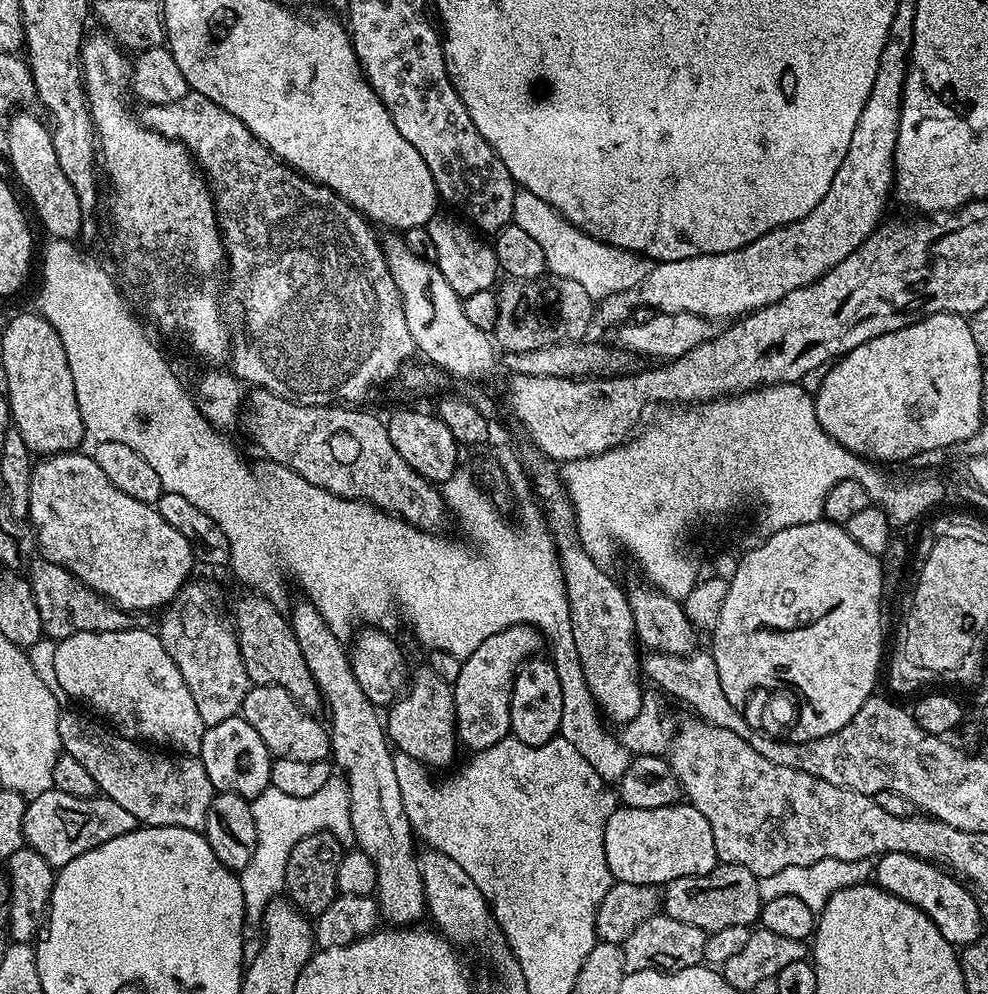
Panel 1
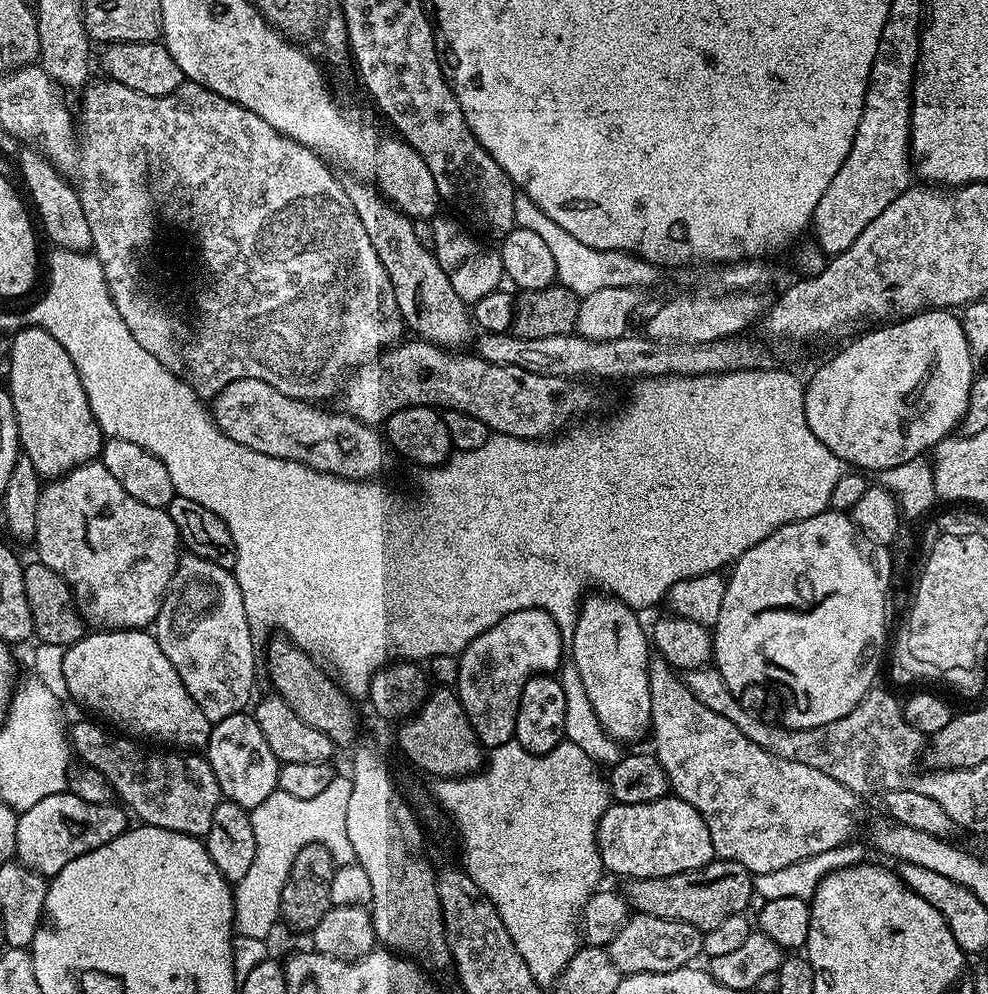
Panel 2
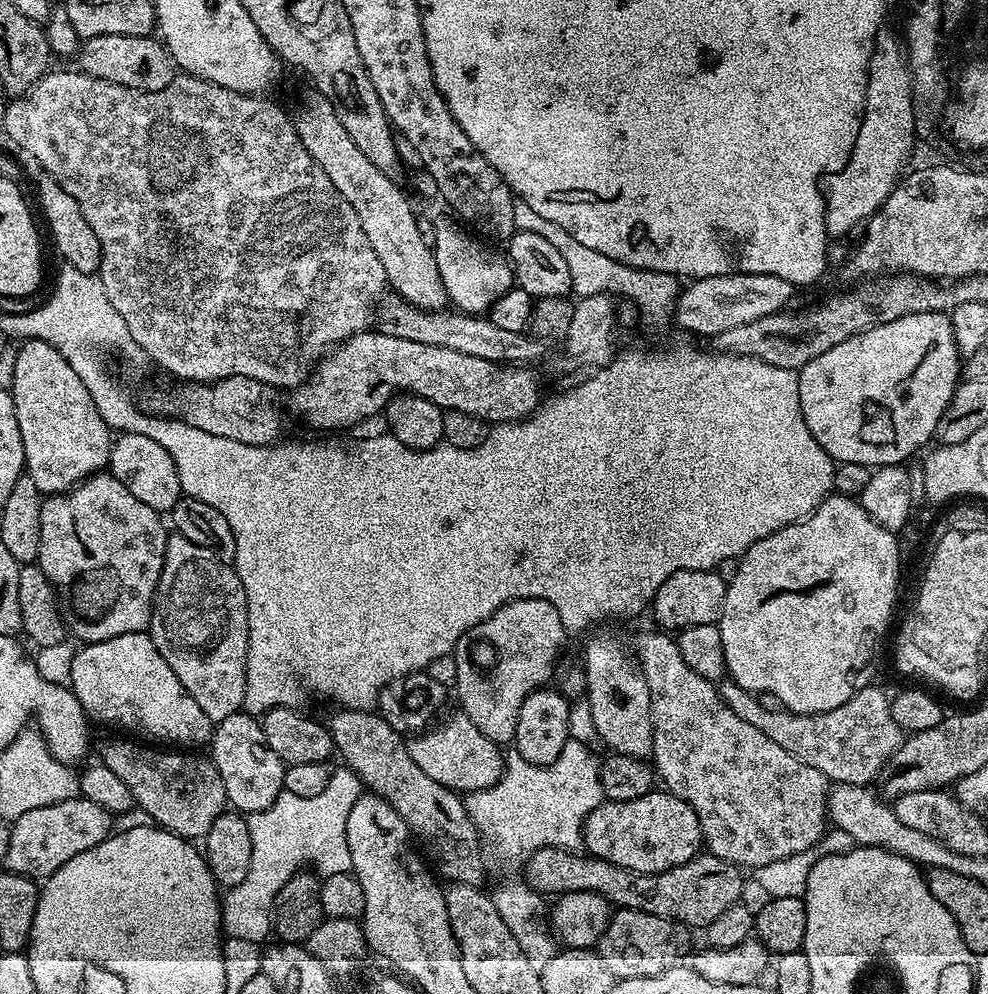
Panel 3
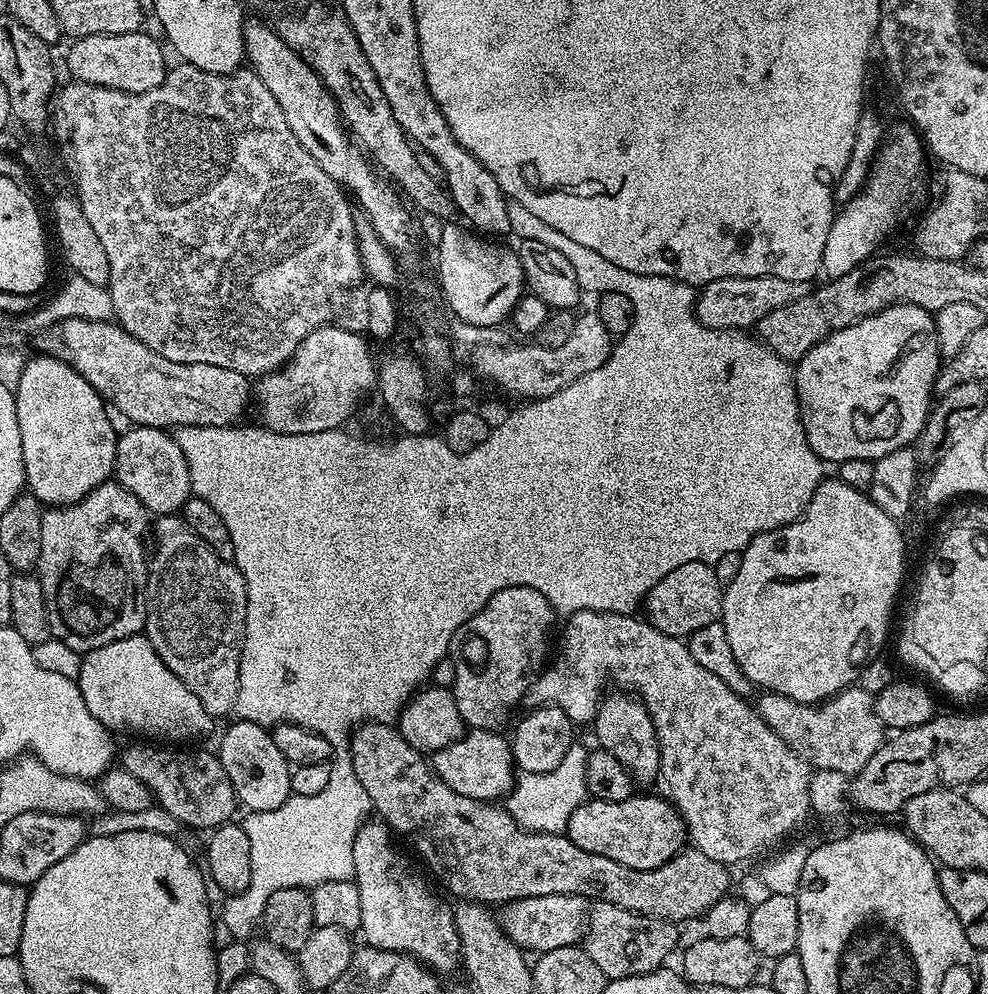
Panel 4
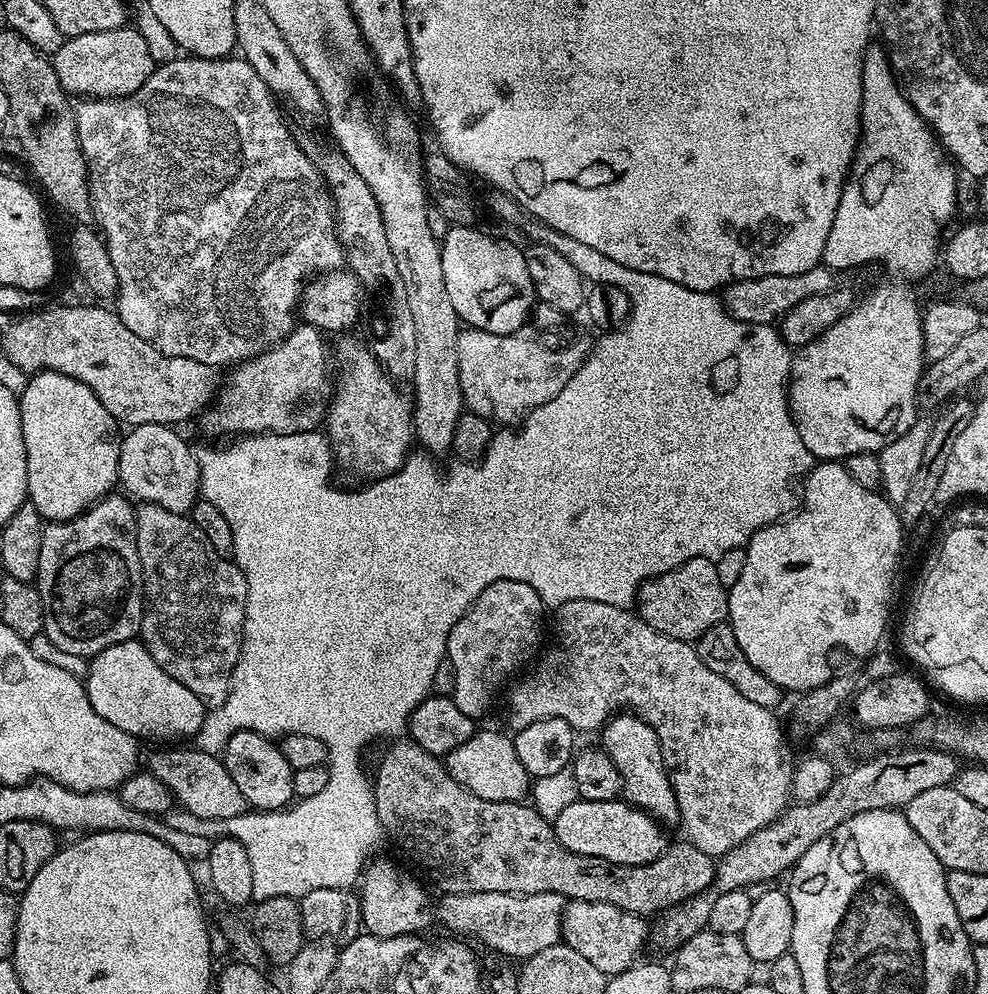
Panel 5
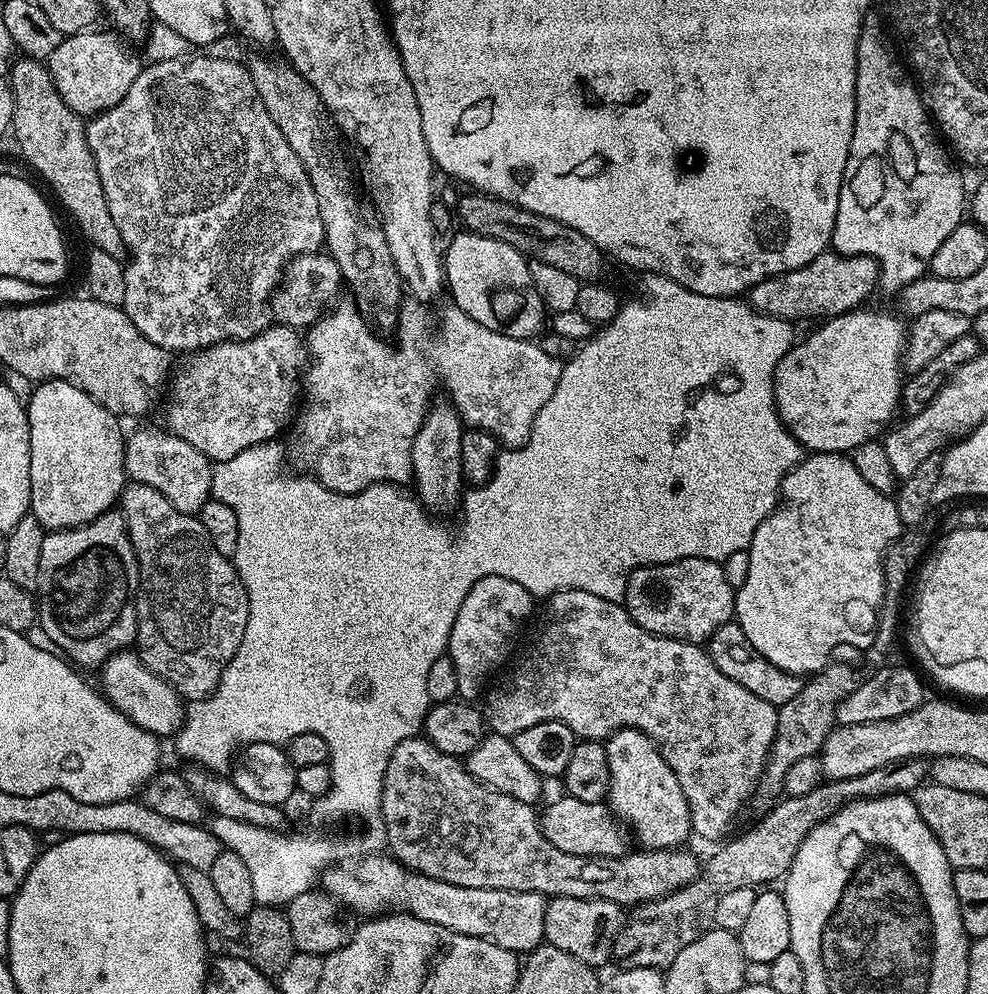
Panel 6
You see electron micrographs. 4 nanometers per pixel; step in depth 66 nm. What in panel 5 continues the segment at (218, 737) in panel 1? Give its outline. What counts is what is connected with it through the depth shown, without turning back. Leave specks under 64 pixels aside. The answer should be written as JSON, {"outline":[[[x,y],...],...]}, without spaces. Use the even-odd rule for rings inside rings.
{"outline":[[[242,730],[224,741],[222,759],[226,770],[230,770],[230,778],[234,778],[238,790],[242,790],[242,798],[246,798],[253,809],[261,808],[264,812],[272,812],[275,808],[284,808],[288,803],[293,803],[293,770],[290,762],[282,758],[279,743],[257,732]]]}

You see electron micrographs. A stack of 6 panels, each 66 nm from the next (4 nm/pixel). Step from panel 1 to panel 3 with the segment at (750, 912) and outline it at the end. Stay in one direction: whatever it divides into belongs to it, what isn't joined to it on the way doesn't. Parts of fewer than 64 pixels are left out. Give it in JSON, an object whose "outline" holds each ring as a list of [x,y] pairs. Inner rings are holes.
{"outline":[[[539,848],[528,857],[522,871],[525,876],[523,879],[535,892],[597,892],[617,909],[633,908],[639,912],[675,920],[692,930],[707,928],[710,922],[714,922],[714,918],[718,918],[718,914],[741,903],[743,896],[740,895],[744,892],[745,876],[735,864],[711,854],[697,854],[690,858],[690,862],[682,862],[682,866],[674,866],[665,872],[646,874],[631,872],[622,866],[614,866],[609,860],[577,854],[567,848]]]}

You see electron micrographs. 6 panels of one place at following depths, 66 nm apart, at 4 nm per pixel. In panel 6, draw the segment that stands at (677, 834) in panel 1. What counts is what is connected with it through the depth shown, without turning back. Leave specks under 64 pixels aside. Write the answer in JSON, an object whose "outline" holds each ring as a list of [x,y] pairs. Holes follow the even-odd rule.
{"outline":[[[567,794],[561,797],[561,800],[554,801],[545,812],[539,813],[540,829],[546,842],[558,846],[558,850],[565,854],[575,856],[622,856],[629,851],[629,833],[612,815],[612,809],[607,803],[581,802],[579,798]]]}

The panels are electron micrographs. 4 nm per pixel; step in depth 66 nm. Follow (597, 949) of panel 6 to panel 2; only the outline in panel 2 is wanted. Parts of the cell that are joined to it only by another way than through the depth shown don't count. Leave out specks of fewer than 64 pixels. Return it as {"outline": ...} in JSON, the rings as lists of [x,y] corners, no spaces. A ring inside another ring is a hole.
{"outline":[[[636,912],[629,915],[627,922],[614,934],[606,946],[608,956],[622,974],[633,972],[673,972],[687,968],[692,960],[704,951],[704,937],[698,929],[686,922],[674,922],[666,918],[654,918],[650,914]]]}

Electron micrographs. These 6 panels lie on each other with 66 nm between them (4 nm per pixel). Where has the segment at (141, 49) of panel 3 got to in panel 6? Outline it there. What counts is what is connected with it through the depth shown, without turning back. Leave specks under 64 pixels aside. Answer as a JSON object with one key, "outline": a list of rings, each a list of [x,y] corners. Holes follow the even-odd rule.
{"outline":[[[85,30],[64,36],[58,50],[54,50],[46,61],[54,86],[58,94],[62,94],[62,102],[82,118],[98,116],[118,106],[118,102],[126,98],[130,86],[134,86],[134,78],[138,78],[142,67],[142,61],[128,52],[123,44],[125,41],[115,31],[96,31]]]}

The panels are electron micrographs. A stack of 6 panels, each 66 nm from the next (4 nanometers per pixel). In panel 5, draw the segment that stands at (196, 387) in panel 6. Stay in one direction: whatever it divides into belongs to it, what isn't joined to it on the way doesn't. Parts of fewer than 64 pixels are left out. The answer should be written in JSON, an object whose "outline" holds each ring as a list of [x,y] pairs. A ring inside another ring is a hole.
{"outline":[[[303,322],[297,323],[296,327],[292,329],[291,334],[281,340],[279,344],[276,344],[273,348],[263,352],[260,356],[255,356],[249,360],[242,360],[239,364],[235,365],[231,369],[232,381],[228,385],[219,389],[218,395],[215,397],[214,403],[199,417],[198,423],[205,428],[212,436],[232,436],[236,438],[243,438],[246,436],[262,436],[265,432],[270,434],[302,434],[303,432],[315,432],[325,423],[328,415],[328,406],[332,398],[334,391],[334,380],[330,375],[328,377],[328,356],[330,360],[330,348],[324,345],[326,340],[325,333],[321,332],[320,329],[314,327],[312,324],[305,324]]]}

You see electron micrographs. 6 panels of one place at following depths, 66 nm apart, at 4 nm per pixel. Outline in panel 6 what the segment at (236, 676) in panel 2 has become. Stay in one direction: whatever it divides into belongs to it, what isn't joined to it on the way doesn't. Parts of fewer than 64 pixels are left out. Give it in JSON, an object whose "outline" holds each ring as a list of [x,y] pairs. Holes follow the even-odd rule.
{"outline":[[[135,482],[125,483],[124,491],[120,494],[118,511],[124,515],[124,525],[128,531],[128,537],[132,543],[132,549],[136,555],[136,561],[140,567],[140,588],[136,592],[136,638],[134,641],[135,651],[142,658],[144,665],[151,672],[162,677],[171,688],[175,688],[177,694],[185,701],[205,700],[211,696],[214,689],[220,685],[220,679],[224,673],[224,667],[230,662],[230,658],[236,656],[238,646],[244,637],[246,622],[248,621],[248,595],[244,589],[244,583],[236,575],[236,565],[229,557],[218,554],[210,542],[210,534],[202,527],[202,522],[196,516],[188,516],[182,510],[174,510],[170,498],[158,494],[152,486]]]}

